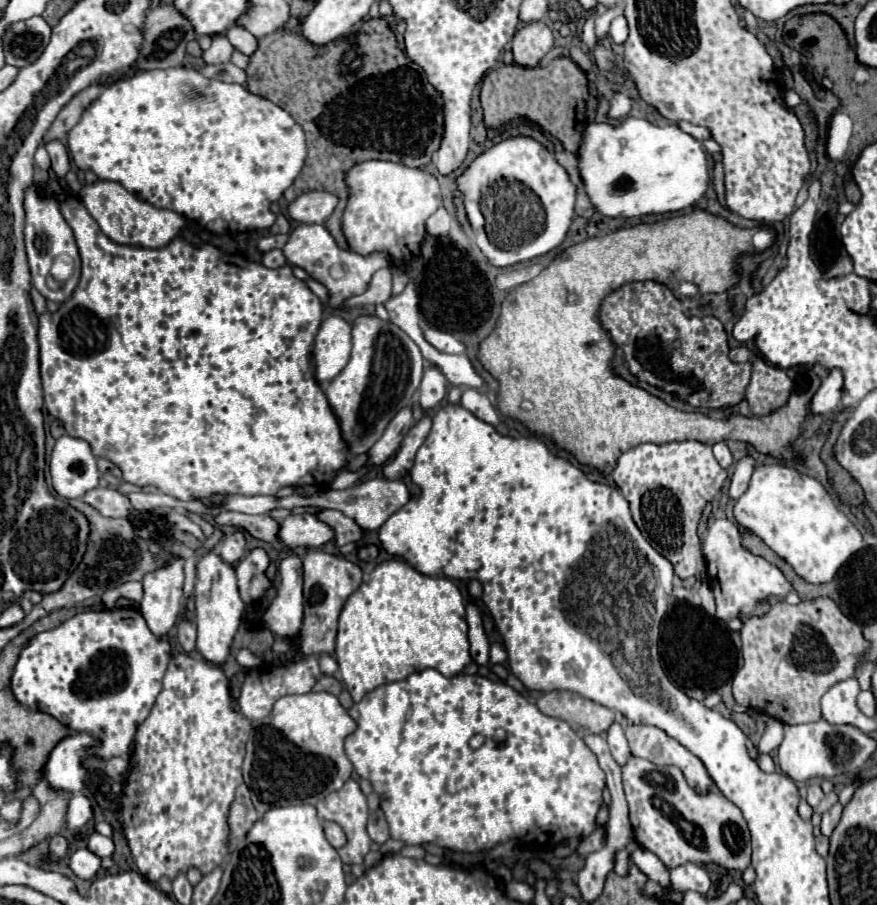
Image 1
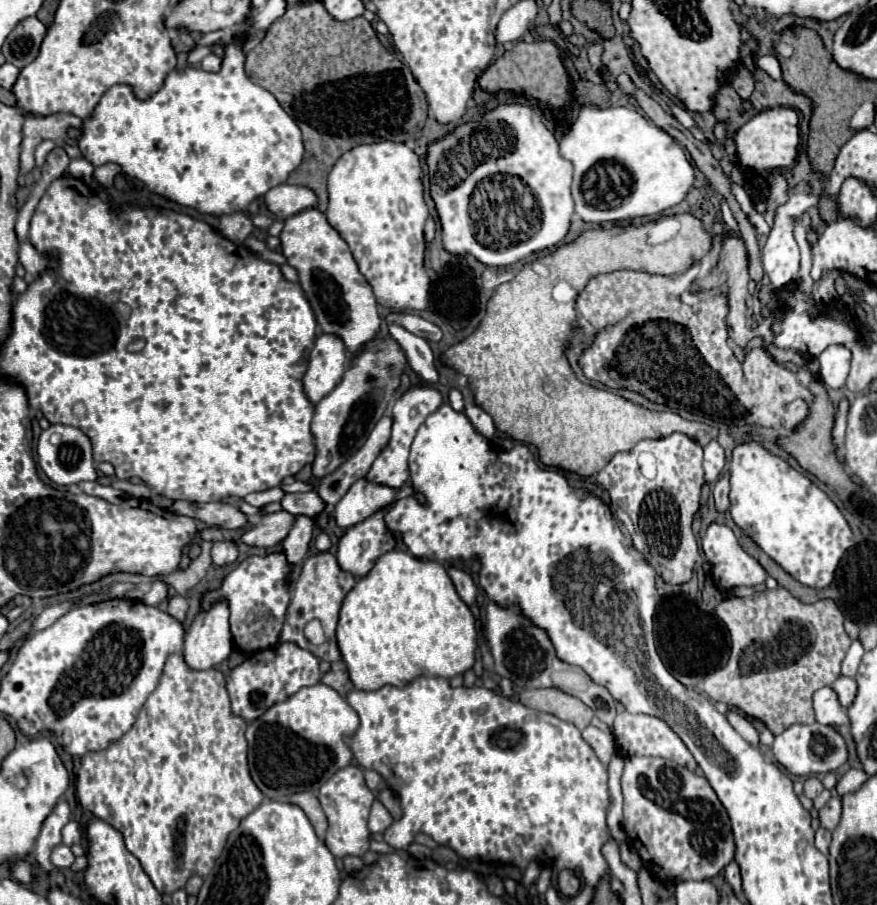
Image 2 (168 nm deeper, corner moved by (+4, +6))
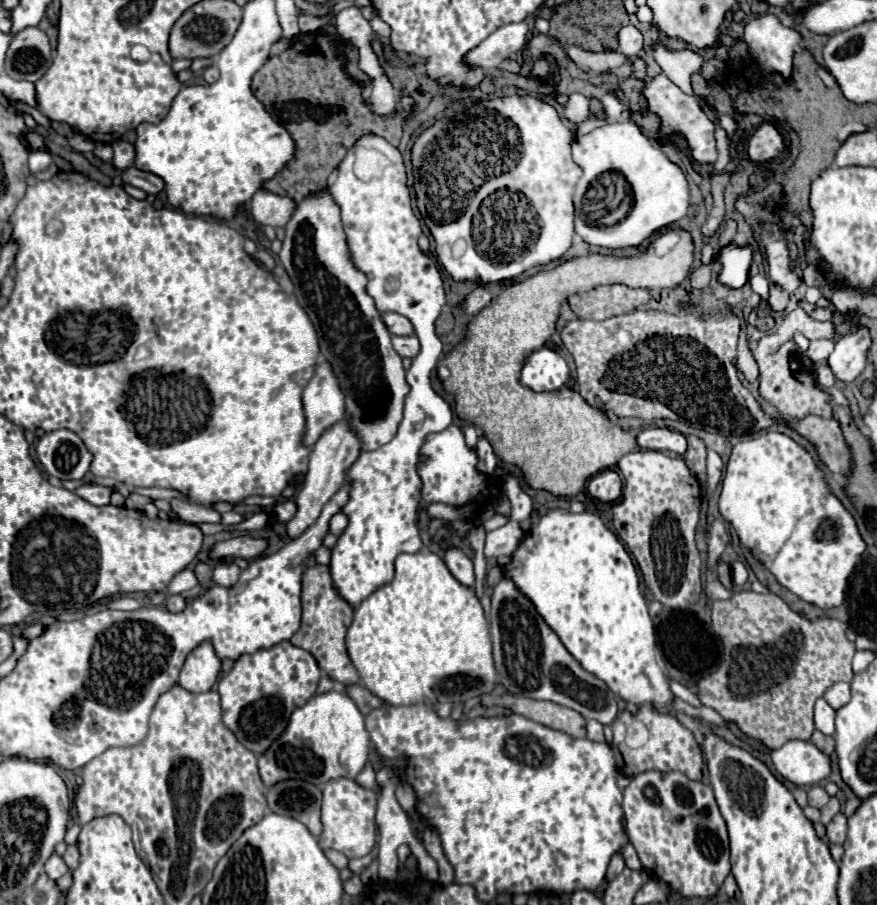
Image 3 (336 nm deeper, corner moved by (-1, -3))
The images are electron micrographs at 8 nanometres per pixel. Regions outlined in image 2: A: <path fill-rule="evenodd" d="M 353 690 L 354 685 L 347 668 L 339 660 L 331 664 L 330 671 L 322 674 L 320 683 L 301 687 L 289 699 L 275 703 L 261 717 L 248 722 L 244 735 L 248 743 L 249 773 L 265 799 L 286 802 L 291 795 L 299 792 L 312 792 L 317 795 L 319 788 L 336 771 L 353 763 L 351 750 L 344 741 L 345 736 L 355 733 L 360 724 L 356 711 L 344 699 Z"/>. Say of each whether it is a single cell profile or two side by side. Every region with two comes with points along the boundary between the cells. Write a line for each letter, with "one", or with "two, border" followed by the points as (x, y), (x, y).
A: two, border (320, 682), (334, 688), (344, 697)

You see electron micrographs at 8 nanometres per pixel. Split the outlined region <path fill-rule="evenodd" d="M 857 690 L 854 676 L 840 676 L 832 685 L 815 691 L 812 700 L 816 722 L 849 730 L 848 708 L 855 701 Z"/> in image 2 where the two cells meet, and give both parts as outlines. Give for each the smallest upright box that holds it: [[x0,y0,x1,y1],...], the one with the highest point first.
[[830,676,858,710],[813,686,851,730]]

